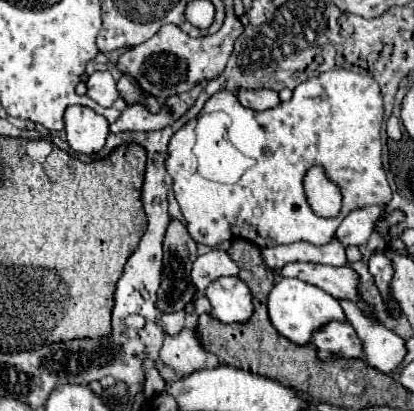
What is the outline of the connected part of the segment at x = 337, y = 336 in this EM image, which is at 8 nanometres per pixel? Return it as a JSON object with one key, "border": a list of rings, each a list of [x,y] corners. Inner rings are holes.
{"border":[[[336,321],[328,323],[324,329],[314,333],[312,343],[318,347],[320,359],[330,359],[332,353],[344,355],[344,357],[358,357],[358,359],[364,357],[362,343],[348,321],[346,323],[336,323]]]}

